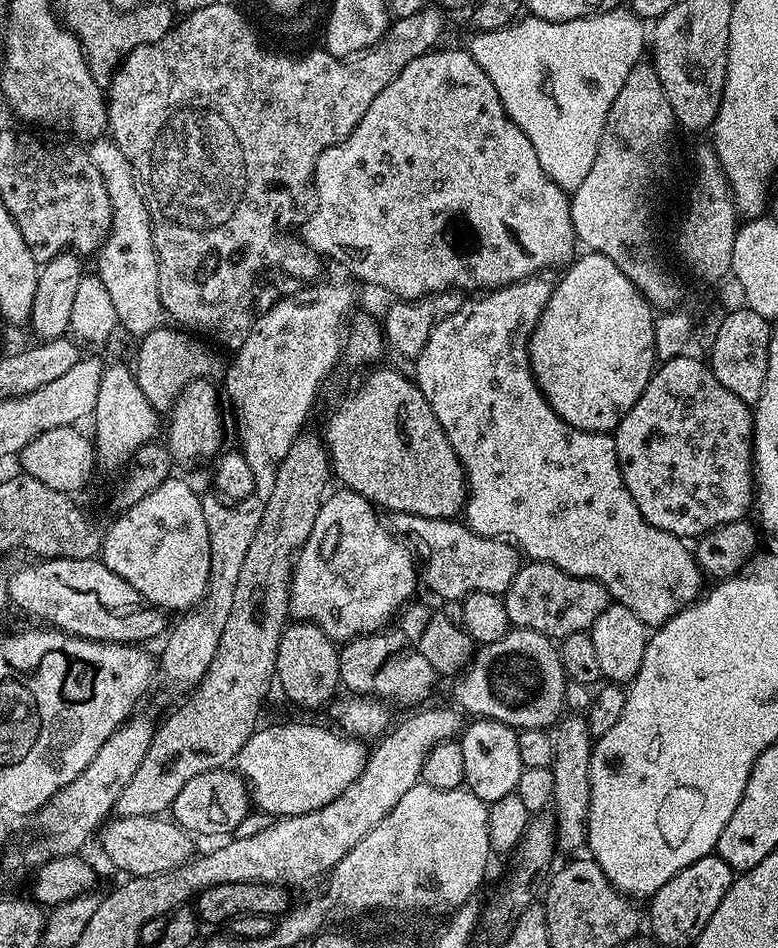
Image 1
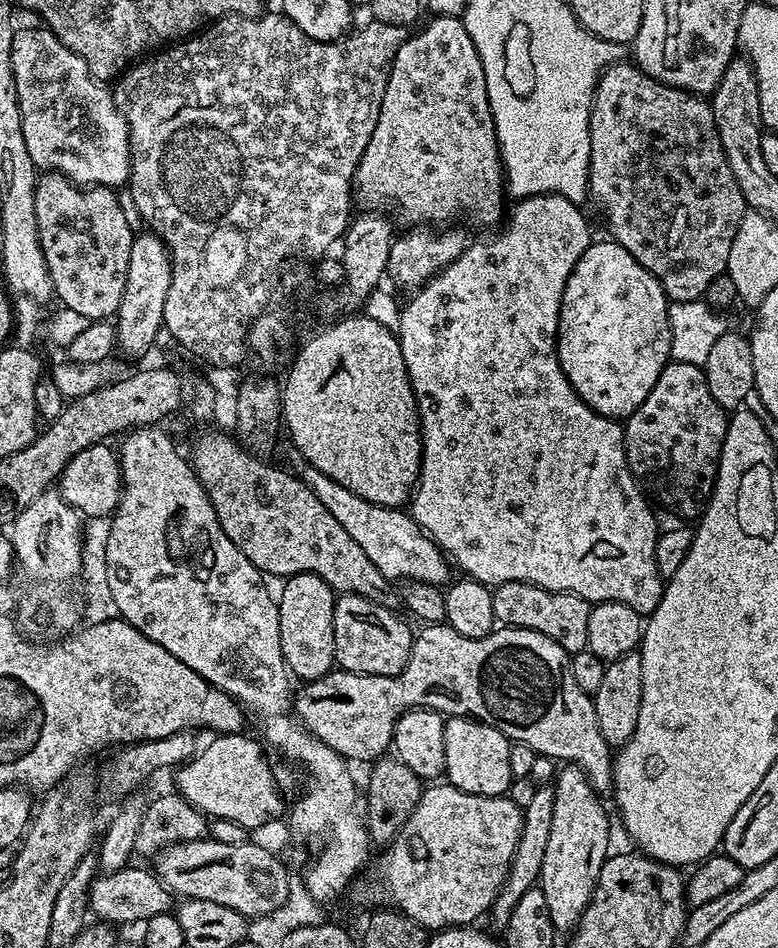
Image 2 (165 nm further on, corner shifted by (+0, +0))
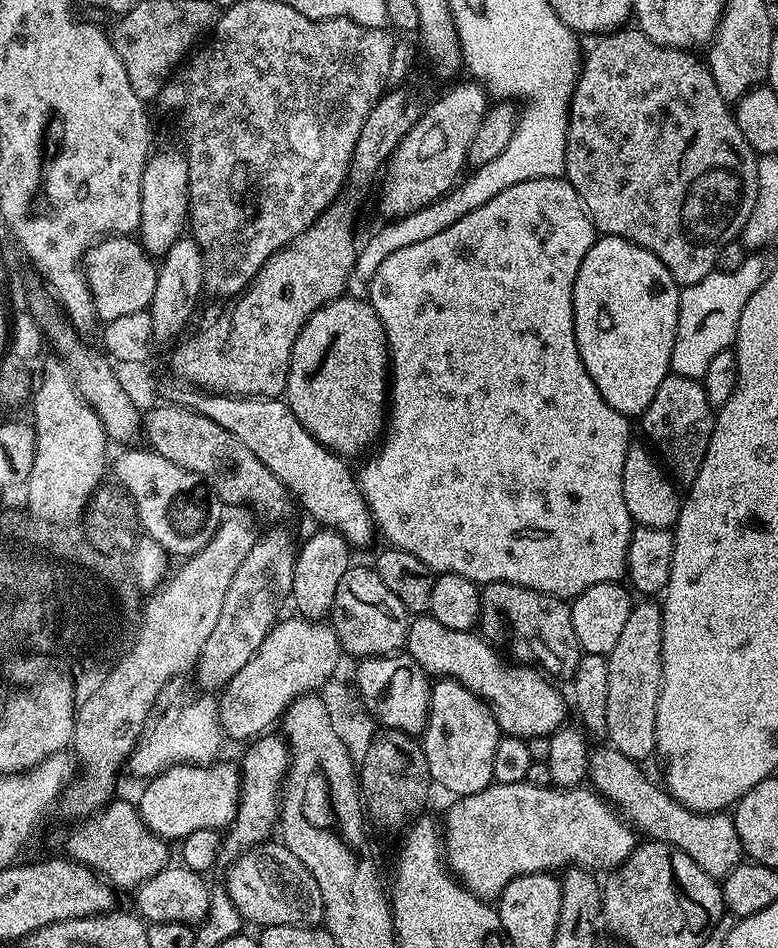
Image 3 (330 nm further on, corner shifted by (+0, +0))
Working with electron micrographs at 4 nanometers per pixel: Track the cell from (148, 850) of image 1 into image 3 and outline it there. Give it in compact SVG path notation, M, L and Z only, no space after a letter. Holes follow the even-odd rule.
M282 842L272 843L257 844L227 865L228 877L223 887L230 902L238 906L238 914L249 925L319 925L324 919L324 903L322 890L318 890L318 882L314 882L314 874L310 874L310 870L306 870Z

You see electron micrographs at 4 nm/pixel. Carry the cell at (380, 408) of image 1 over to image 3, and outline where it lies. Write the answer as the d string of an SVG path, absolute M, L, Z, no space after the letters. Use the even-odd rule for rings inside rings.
M350 294L340 295L323 305L302 326L289 362L286 403L319 444L341 457L353 458L359 452L367 453L381 439L386 428L386 405L389 400L390 357L382 322L367 299L355 300Z

